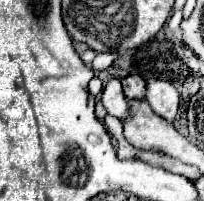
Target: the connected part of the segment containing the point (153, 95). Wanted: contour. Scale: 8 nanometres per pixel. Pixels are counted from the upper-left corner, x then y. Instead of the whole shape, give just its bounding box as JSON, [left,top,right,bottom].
[146,79,180,121]

